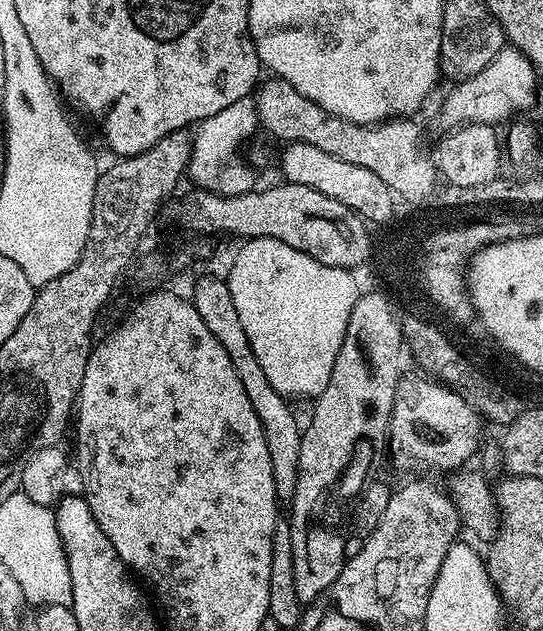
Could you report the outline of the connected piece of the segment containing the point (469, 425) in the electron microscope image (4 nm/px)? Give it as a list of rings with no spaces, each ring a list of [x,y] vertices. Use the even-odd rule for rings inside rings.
[[[402,373],[397,382],[395,404],[389,417],[387,454],[401,470],[438,466],[444,472],[453,472],[472,463],[483,442],[481,415],[446,385],[424,373],[416,373]]]

